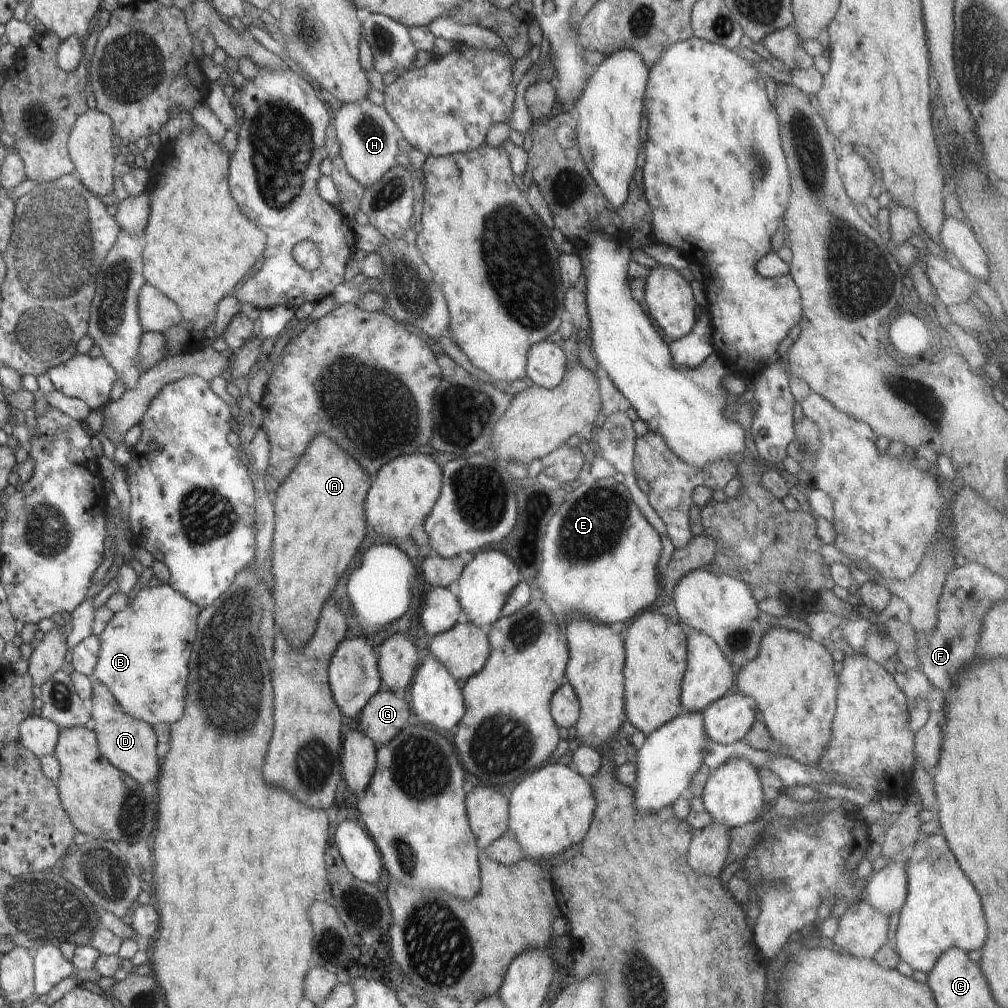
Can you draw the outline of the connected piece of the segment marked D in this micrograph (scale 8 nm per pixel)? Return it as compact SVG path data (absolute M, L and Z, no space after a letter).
M94 682L94 693L92 696L89 711L94 720L94 731L98 735L99 750L104 758L114 767L124 771L124 774L131 775L136 782L150 782L161 772L161 763L156 752L157 736L155 728L151 723L132 718L123 710L123 707L116 702L115 695L108 690L108 686Z

